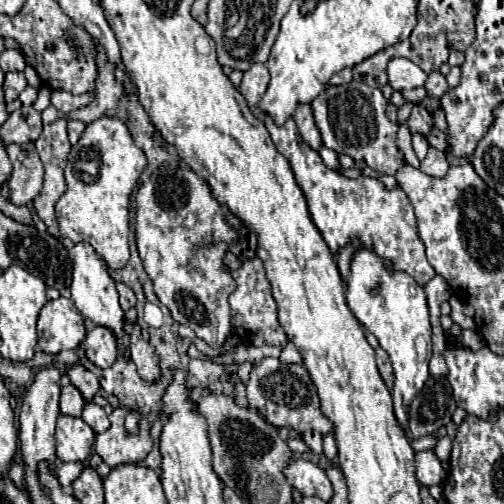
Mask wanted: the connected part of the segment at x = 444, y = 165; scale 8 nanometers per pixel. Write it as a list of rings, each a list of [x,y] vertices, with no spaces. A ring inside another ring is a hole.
[[[429,148],[429,154],[427,154],[427,158],[421,162],[421,168],[419,168],[419,170],[425,172],[425,174],[429,174],[429,176],[441,178],[441,176],[445,176],[447,168],[449,168],[449,162],[447,162],[447,158],[445,158],[445,152],[435,150],[435,148]]]

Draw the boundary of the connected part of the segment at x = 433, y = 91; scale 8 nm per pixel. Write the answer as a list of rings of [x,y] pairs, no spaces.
[[[431,72],[427,82],[425,82],[425,90],[429,96],[435,96],[435,98],[441,98],[445,92],[447,92],[447,80],[441,72]]]

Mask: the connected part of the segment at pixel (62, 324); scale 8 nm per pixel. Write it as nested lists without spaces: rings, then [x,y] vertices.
[[[63,296],[49,300],[37,322],[39,350],[47,354],[59,354],[61,350],[75,350],[85,338],[85,320],[77,312],[75,304]]]

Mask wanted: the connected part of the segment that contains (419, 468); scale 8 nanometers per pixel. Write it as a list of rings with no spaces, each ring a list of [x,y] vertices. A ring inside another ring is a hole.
[[[431,450],[415,454],[415,478],[421,486],[441,484],[443,476],[445,476],[445,470]]]

